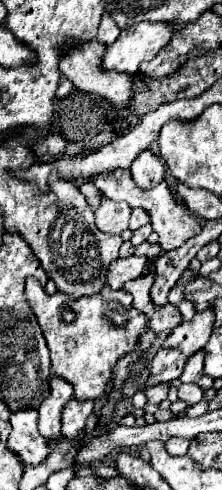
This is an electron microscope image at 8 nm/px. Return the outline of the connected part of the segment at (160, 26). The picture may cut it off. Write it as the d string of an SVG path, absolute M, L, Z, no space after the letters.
M140 22L120 32L118 40L106 48L102 70L136 74L142 62L152 60L172 38L172 28L164 22Z

